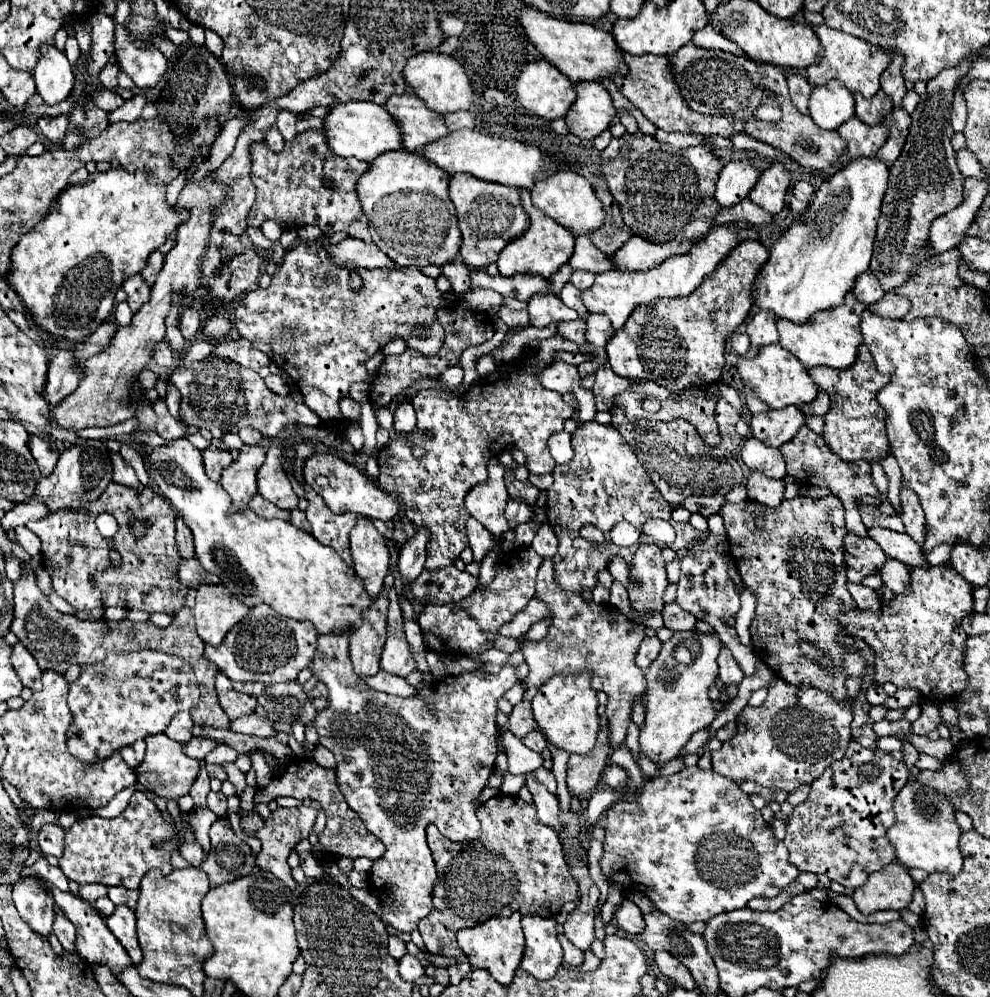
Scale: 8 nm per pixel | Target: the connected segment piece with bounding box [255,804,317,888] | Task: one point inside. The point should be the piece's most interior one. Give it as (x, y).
(280, 833)

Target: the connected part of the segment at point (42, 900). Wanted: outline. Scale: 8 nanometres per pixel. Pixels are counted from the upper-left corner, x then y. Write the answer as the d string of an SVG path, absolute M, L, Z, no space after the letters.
M27 876L17 886L13 886L13 902L19 910L19 916L35 934L49 936L53 932L55 904L39 876Z

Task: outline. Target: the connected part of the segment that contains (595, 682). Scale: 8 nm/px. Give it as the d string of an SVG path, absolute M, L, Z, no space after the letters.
M545 558L541 568L539 568L536 582L537 598L541 598L541 602L545 602L551 610L551 626L545 634L545 638L541 642L525 642L521 652L525 656L525 662L529 666L529 674L525 676L525 684L527 688L539 688L543 686L551 676L555 674L563 674L563 676L571 676L571 674L581 674L581 672L591 672L591 688L593 690L601 690L609 696L607 702L607 720L609 720L609 728L611 728L611 736L609 742L611 746L619 746L623 744L625 736L627 736L627 728L631 722L631 706L635 700L639 700L639 696L645 692L645 676L643 670L635 666L635 654L639 650L641 640L645 638L645 626L639 622L633 622L629 618L625 618L623 614L611 612L615 610L613 606L605 606L605 604L595 604L595 602L587 602L583 600L581 594L577 592L569 592L563 590L557 580L555 580L555 568L553 568L553 560Z

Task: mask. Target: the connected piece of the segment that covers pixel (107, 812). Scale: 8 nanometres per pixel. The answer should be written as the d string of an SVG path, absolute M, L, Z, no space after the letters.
M129 786L129 788L125 788L125 790L121 790L119 794L115 794L111 800L109 800L109 804L107 806L103 806L103 808L89 808L87 810L87 814L95 814L95 816L103 816L103 818L113 818L113 816L119 816L123 810L125 810L125 806L127 806L127 802L129 802L129 798L133 796L133 792L135 792L135 786Z

